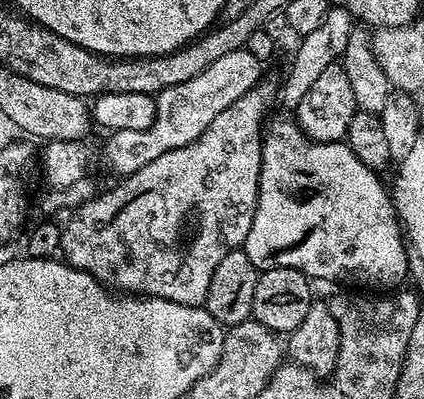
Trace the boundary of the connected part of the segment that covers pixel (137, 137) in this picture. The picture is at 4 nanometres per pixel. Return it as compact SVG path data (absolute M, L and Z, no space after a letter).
M246 48L220 57L213 65L208 65L197 77L183 84L159 91L155 96L156 121L146 130L118 130L109 134L110 138L102 153L109 169L125 177L156 160L161 154L172 149L183 148L198 140L208 125L228 107L261 82L264 65L258 58L248 53Z

